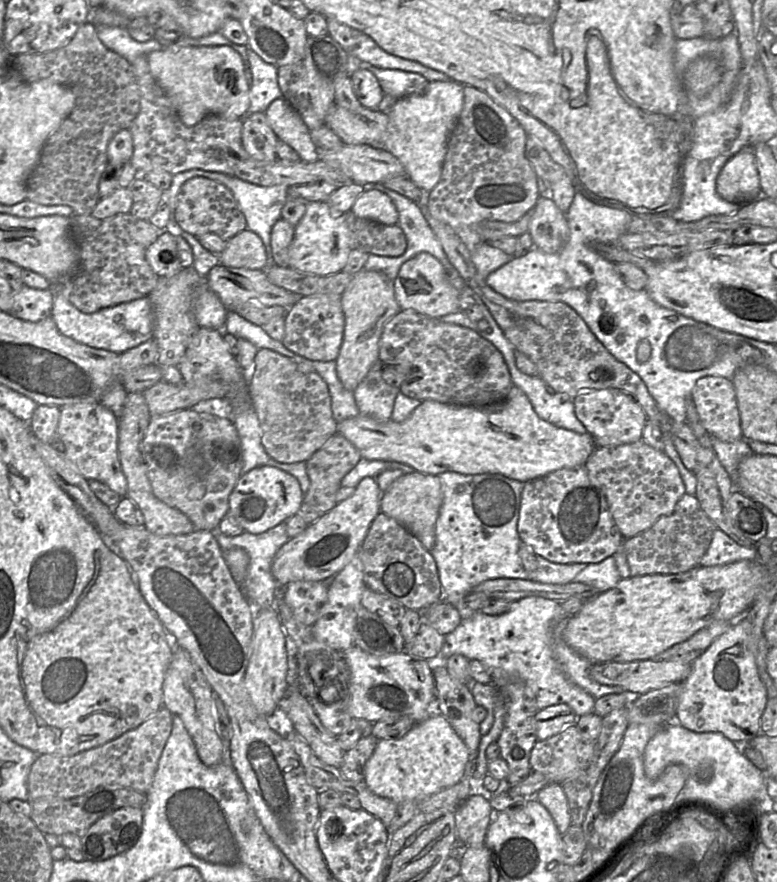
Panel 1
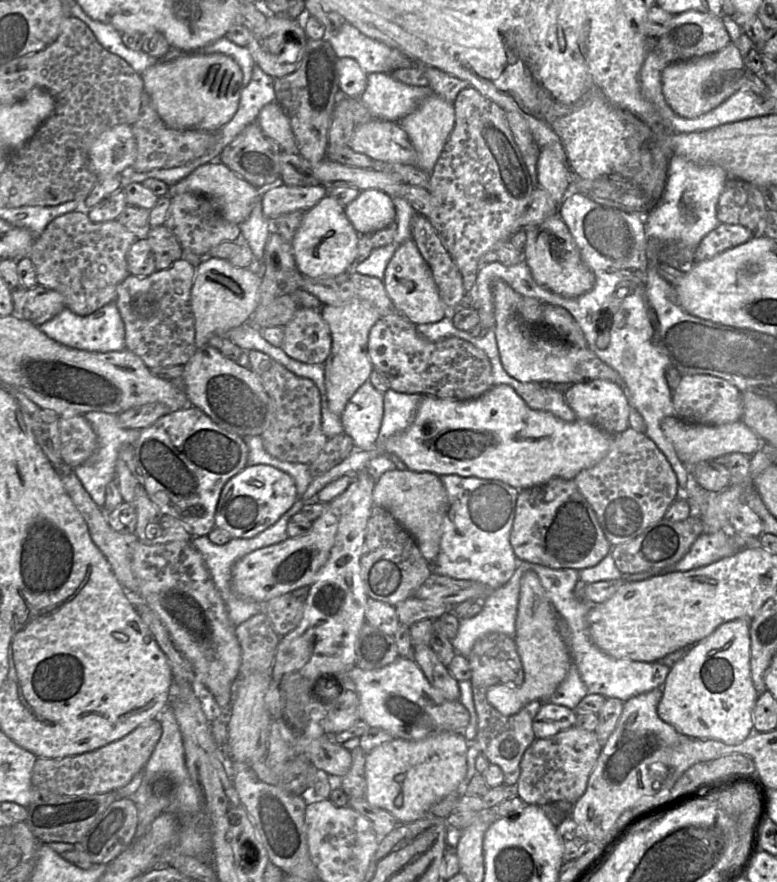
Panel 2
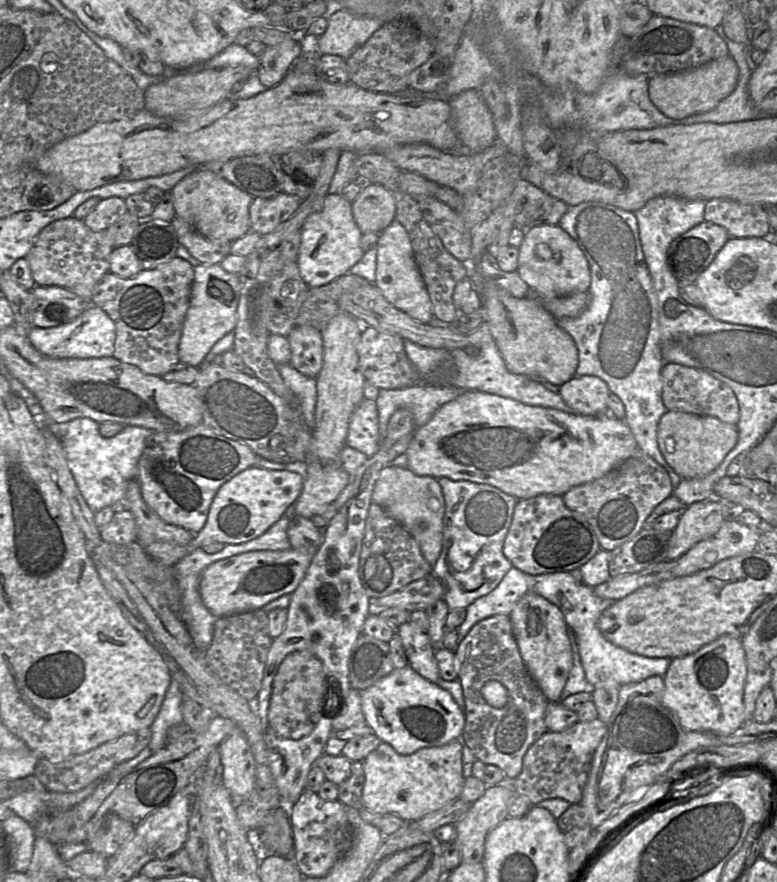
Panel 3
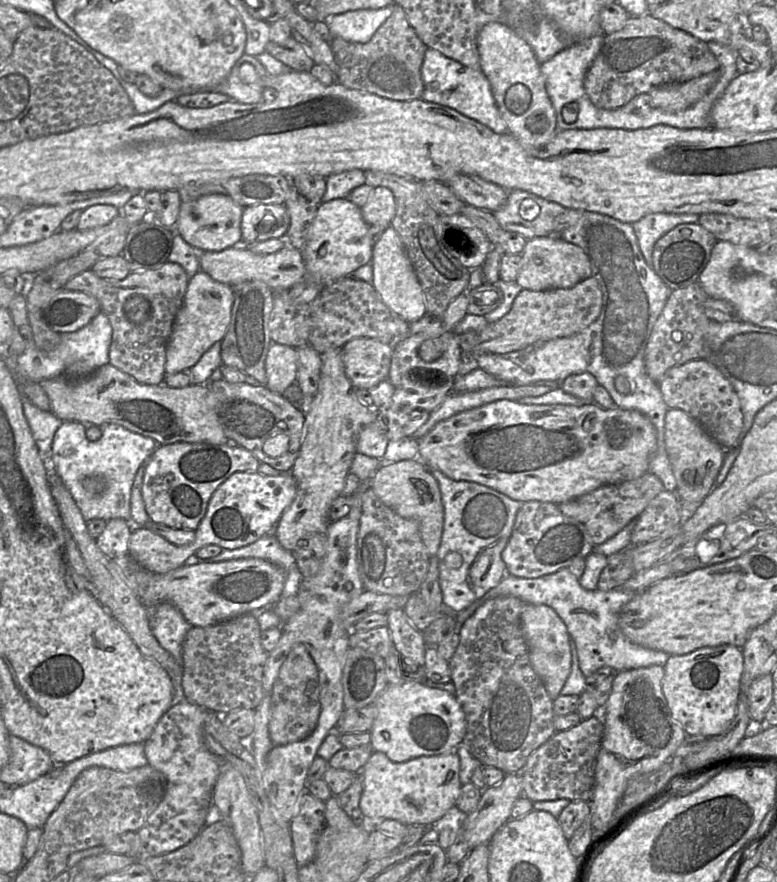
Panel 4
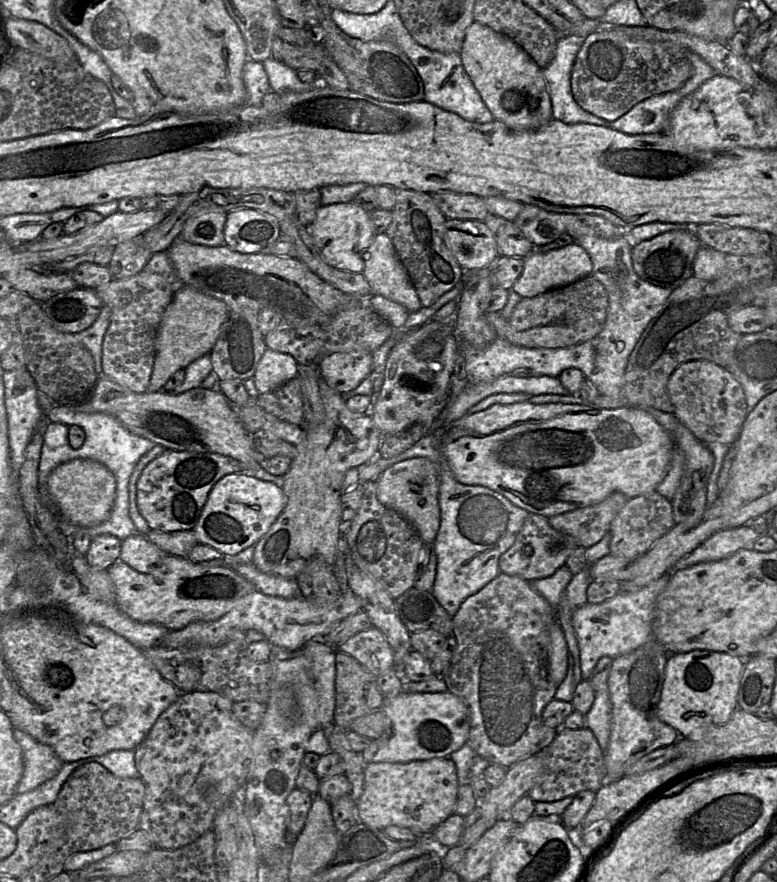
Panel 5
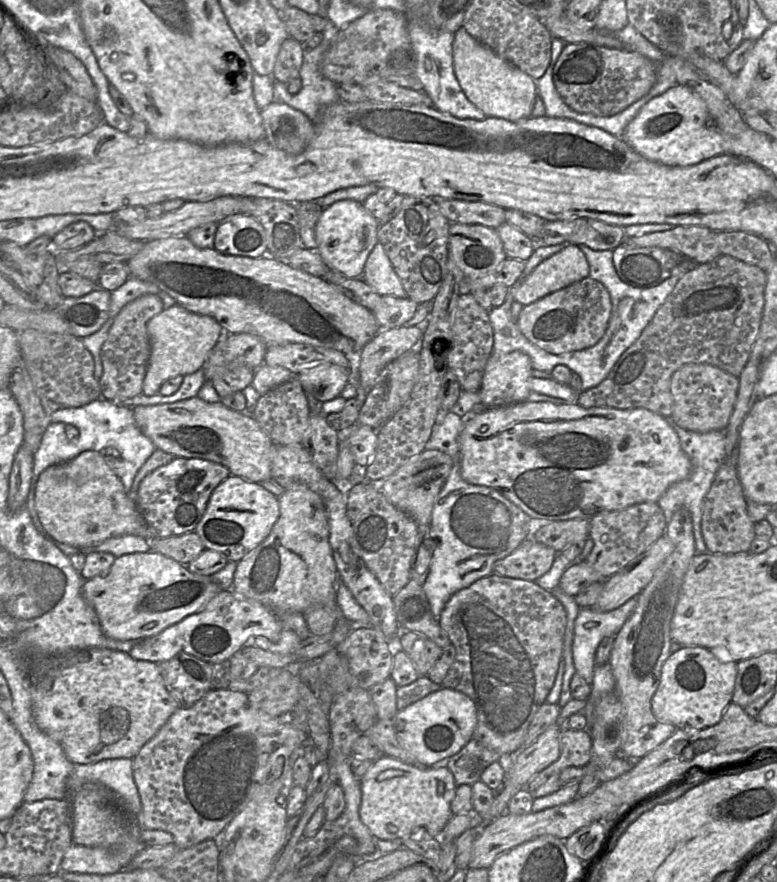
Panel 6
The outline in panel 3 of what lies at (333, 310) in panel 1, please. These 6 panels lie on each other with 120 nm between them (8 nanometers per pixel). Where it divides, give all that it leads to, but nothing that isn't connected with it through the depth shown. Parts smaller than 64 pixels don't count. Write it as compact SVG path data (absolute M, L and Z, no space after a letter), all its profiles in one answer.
M295 326L287 336L290 344L290 364L300 373L317 378L323 366L322 332L312 326Z

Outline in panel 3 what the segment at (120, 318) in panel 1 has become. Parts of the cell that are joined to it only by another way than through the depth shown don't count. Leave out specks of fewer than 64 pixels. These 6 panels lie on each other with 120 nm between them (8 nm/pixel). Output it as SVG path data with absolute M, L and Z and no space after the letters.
M89 305L69 323L50 328L34 327L28 338L36 350L51 358L103 358L113 355L116 329L114 322L101 308Z

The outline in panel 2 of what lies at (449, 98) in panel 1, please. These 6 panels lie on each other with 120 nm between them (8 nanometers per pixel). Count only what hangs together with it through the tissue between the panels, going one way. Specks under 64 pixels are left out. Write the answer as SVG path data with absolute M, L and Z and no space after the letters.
M432 94L399 122L416 150L416 167L431 174L455 125L454 104Z

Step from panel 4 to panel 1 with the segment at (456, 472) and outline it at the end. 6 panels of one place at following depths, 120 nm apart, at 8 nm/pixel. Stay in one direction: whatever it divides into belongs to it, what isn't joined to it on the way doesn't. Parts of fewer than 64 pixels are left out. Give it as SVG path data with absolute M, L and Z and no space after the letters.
M513 385L507 397L495 404L478 407L421 401L403 422L378 421L370 416L357 415L337 424L337 433L343 435L367 460L399 462L413 467L416 472L440 475L447 471L464 475L496 473L526 483L553 471L583 466L598 447L587 433L576 433L557 427L541 419L534 411L525 393Z

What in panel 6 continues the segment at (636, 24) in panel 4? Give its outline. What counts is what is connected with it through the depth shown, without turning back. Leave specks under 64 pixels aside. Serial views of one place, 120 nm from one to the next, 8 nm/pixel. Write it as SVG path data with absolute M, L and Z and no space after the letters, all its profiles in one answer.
M587 42L567 43L553 68L554 85L573 110L612 116L646 96L657 81L658 64L636 51Z

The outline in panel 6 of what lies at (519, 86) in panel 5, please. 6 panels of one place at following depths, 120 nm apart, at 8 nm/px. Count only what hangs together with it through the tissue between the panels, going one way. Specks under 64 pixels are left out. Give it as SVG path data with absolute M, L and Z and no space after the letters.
M463 27L455 32L452 49L454 72L463 92L487 117L513 122L531 117L538 96L535 79L478 42Z

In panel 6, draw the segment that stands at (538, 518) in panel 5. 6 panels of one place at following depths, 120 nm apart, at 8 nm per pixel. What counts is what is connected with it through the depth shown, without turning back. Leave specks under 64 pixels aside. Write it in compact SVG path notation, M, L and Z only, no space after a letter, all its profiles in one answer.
M529 536L511 554L494 563L493 573L536 581L550 570L557 554L552 547L539 543Z

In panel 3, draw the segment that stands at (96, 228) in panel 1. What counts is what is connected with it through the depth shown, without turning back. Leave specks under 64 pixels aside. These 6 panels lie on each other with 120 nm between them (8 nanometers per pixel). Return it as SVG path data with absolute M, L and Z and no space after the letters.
M71 216L46 226L36 237L26 260L35 285L67 288L91 305L94 288L109 273L108 259L114 249L105 230L93 232L83 220Z

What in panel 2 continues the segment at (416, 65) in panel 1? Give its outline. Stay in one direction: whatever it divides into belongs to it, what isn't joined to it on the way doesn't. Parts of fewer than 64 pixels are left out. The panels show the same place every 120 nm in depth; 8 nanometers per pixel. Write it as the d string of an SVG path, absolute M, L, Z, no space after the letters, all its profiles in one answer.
M348 21L341 26L340 30L335 35L327 34L327 30L325 30L323 39L330 42L339 58L351 57L355 59L367 74L374 72L392 73L399 68L408 68L415 65L419 65L419 68L422 68L420 70L423 70L420 62L414 61L415 63L412 63L400 50L391 48L385 43L363 34Z

